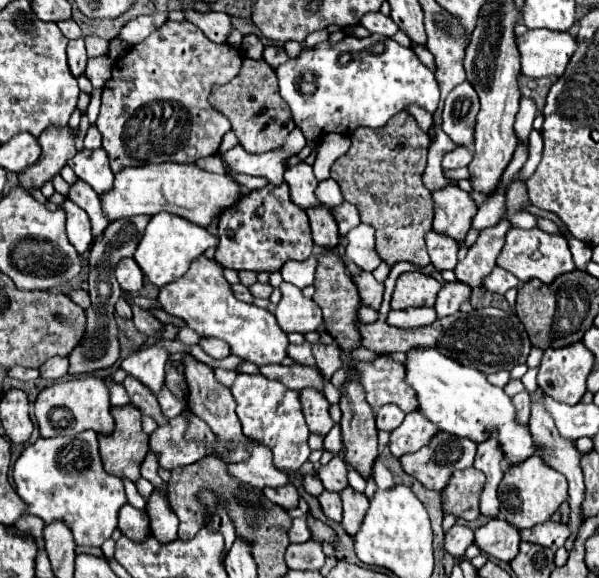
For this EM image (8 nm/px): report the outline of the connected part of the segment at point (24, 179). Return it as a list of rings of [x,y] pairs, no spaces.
[[[68,127],[46,129],[38,137],[42,155],[34,165],[18,173],[18,185],[22,185],[22,189],[32,193],[32,189],[42,189],[46,181],[52,181],[52,177],[60,173],[66,161],[76,155],[74,139],[76,135],[72,135]]]

